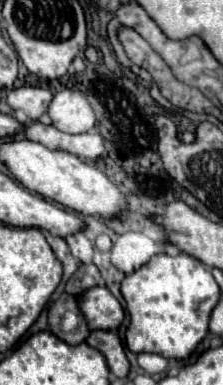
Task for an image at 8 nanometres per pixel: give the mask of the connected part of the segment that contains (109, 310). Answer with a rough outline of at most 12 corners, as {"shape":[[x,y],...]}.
{"shape":[[105,286],[85,290],[79,306],[91,330],[117,330],[121,302]]}

